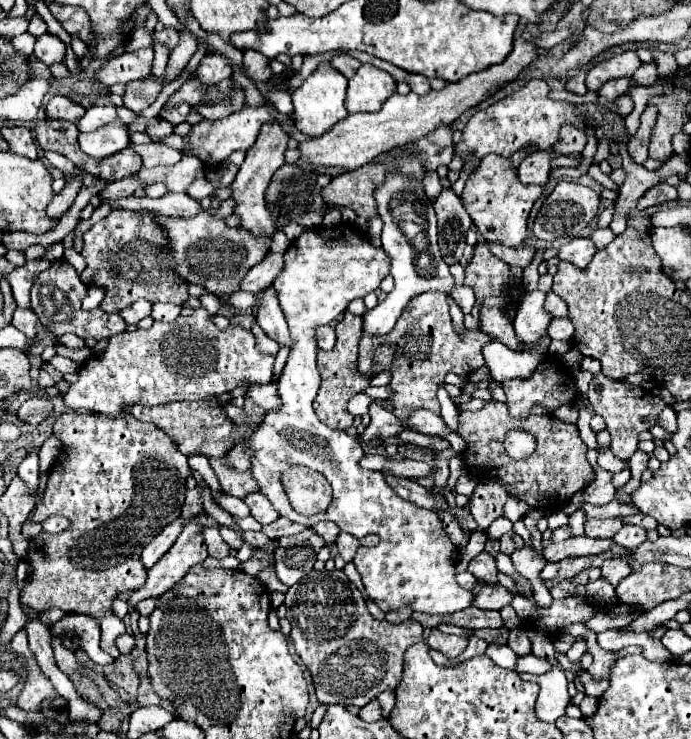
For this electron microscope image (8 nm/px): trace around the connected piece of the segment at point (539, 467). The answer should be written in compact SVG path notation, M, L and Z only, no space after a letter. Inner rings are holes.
M489 399L479 411L461 411L457 421L459 421L457 433L467 443L467 449L463 451L463 461L469 473L475 477L493 479L499 485L505 485L509 497L525 501L533 509L541 509L545 513L559 511L563 505L569 503L569 499L579 489L583 489L589 483L589 479L595 477L593 469L589 467L585 459L587 445L579 437L577 425L563 423L551 413L531 415L519 421L519 419L509 417L505 403ZM513 427L523 427L525 431L533 433L537 439L537 447L533 455L529 455L523 461L509 459L503 449L505 433Z

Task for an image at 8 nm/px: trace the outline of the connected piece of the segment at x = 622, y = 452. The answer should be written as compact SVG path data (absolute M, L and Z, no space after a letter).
M603 373L593 375L593 379L589 383L587 399L589 399L591 407L595 409L595 413L605 419L607 431L611 433L611 451L619 459L629 459L637 451L639 433L655 427L659 413L667 407L667 403L659 395L655 395L643 387L631 385L627 381L613 381L613 379L605 377Z

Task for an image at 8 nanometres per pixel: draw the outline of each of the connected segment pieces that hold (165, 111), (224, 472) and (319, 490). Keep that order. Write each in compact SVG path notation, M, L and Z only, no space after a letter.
M179 103L177 107L163 107L161 109L161 117L167 119L169 123L177 125L177 123L183 123L185 121L185 117L187 117L189 111L191 111L191 107L187 103Z
M211 457L211 467L215 469L223 491L229 493L229 495L235 495L235 497L243 499L245 495L249 495L249 493L259 489L255 479L251 477L251 471L245 471L245 473L237 473L233 469L229 471L229 467L225 467L223 457Z
M297 465L283 473L281 483L293 509L301 515L317 515L331 503L331 485L317 471Z

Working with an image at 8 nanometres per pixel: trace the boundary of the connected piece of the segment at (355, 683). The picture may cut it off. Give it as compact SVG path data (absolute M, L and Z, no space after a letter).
M311 571L299 583L291 585L285 593L287 619L291 623L291 641L295 651L313 675L315 693L319 703L343 703L363 707L373 701L379 693L391 691L399 685L403 675L403 655L405 651L423 639L423 627L409 619L401 625L389 625L387 621L377 621L367 611L367 605L359 589L349 581L343 571Z

